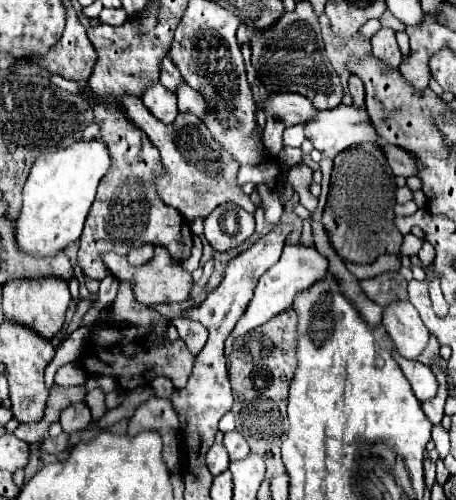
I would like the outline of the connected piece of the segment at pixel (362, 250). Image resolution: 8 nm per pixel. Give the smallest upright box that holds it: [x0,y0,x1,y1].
[322,142,402,264]

